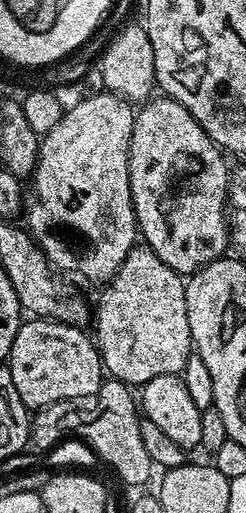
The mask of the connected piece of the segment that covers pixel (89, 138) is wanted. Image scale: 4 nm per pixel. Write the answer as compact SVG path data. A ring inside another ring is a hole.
M99 90L96 96L85 97L72 108L70 105L64 111L61 122L57 122L57 126L53 126L53 130L49 130L39 142L39 161L33 175L35 196L39 199L39 220L43 224L64 224L67 227L64 229L91 238L91 248L84 261L88 265L95 264L105 280L115 275L137 242L129 172L130 136L133 134L135 115L136 109L124 97Z

